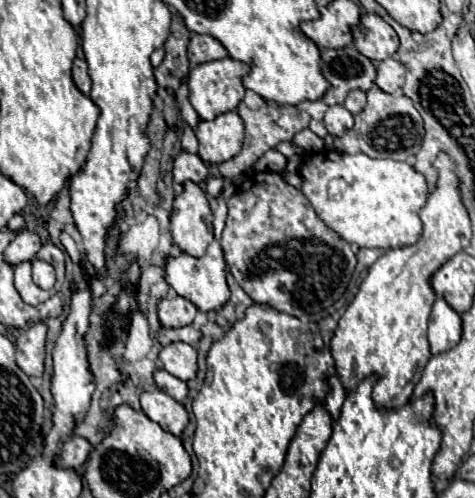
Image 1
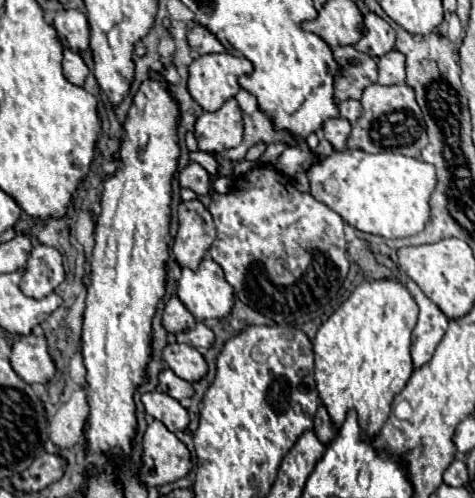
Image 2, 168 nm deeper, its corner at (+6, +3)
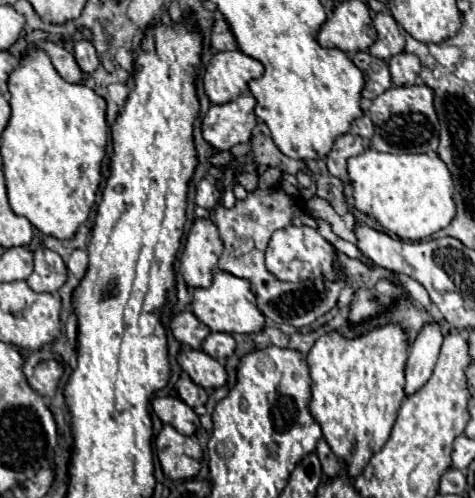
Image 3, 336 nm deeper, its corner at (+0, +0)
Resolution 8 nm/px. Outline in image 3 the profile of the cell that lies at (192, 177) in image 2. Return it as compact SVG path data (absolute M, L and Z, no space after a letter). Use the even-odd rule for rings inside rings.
M202 179L196 183L196 205L204 209L214 209L218 201L220 201L220 191L214 183L210 183L208 179Z

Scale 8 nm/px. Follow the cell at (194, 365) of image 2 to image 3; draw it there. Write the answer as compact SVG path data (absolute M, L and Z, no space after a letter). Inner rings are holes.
M200 349L182 351L178 355L178 363L190 375L190 379L204 389L216 389L226 383L224 367Z

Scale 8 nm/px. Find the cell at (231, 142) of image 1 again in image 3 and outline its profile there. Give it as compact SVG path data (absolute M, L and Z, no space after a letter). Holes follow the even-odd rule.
M240 95L224 105L212 105L200 127L206 143L218 151L228 151L234 145L246 143L256 125L254 105L256 99L252 95Z

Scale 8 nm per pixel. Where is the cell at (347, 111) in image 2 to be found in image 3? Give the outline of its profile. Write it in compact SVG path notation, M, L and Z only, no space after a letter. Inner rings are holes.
M362 115L362 117L358 117L358 119L354 119L352 121L352 129L350 129L350 133L354 133L354 135L360 135L362 139L370 139L372 137L372 119L368 117L368 115Z

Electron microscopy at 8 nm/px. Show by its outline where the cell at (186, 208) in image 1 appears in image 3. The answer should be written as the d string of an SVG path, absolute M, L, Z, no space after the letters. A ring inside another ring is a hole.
M198 217L188 231L186 245L180 257L180 271L190 287L208 287L212 283L212 269L222 253L222 239L212 219Z

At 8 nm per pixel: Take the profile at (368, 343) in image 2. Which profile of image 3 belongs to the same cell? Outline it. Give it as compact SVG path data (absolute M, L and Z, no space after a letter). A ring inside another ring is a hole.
M386 323L352 339L344 337L340 331L330 331L322 335L306 355L306 361L310 365L310 377L312 377L310 413L316 419L316 423L322 427L322 435L328 441L332 453L340 461L348 459L348 471L352 471L352 477L358 477L360 471L366 467L368 459L376 451L380 451L380 447L384 447L384 443L388 441L400 403L406 397L404 383L406 383L408 349L410 349L408 329L396 323Z

